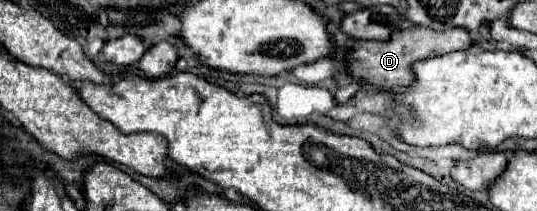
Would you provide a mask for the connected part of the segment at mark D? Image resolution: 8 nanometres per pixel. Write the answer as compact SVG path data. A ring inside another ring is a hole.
M404 27L400 31L394 31L390 41L360 41L352 55L350 55L350 71L354 77L374 85L374 87L386 87L386 89L404 89L414 83L414 71L412 65L416 61L438 57L450 51L470 49L472 37L462 27L452 27L446 31L434 31L426 27Z

